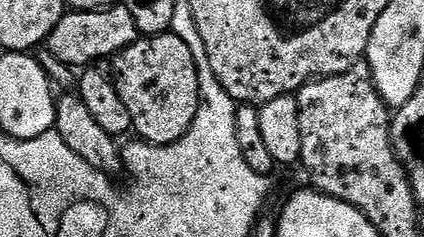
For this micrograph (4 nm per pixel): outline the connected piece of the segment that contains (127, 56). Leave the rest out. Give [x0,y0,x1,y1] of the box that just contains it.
[115,33,202,147]

